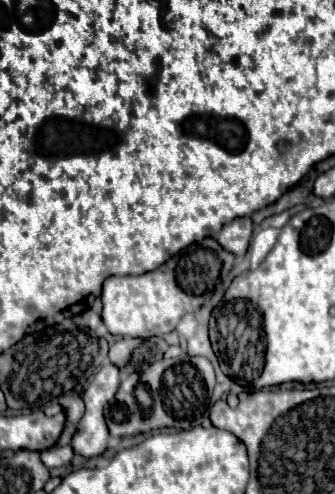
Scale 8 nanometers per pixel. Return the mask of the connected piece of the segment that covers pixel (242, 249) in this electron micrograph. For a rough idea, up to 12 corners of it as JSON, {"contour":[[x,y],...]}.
{"contour":[[234,219],[222,227],[218,243],[242,257],[248,249],[254,223]]}

